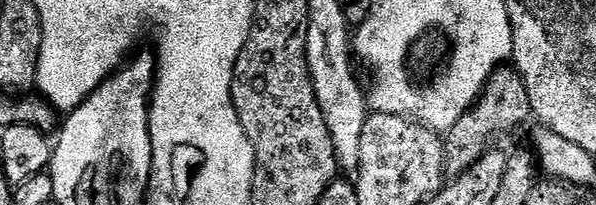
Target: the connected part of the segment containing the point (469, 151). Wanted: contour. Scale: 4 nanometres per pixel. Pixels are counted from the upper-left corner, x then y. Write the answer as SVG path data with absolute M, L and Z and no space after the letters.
M513 66L496 68L494 73L486 79L486 86L474 105L458 119L456 126L452 126L449 132L445 133L442 146L445 175L450 178L462 176L485 152L491 151L493 144L490 143L497 136L520 127L526 119L529 121L531 116L528 90L517 68Z

